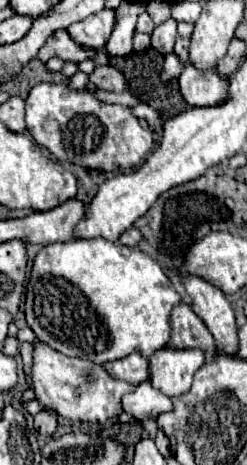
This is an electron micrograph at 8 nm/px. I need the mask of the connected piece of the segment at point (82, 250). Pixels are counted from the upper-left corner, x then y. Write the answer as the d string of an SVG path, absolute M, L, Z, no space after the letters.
M72 239L66 243L46 245L34 259L32 275L26 289L26 321L36 337L52 349L70 357L86 357L92 363L124 359L138 351L150 357L156 349L164 349L170 341L170 313L182 301L162 267L136 247L110 243L106 239Z

